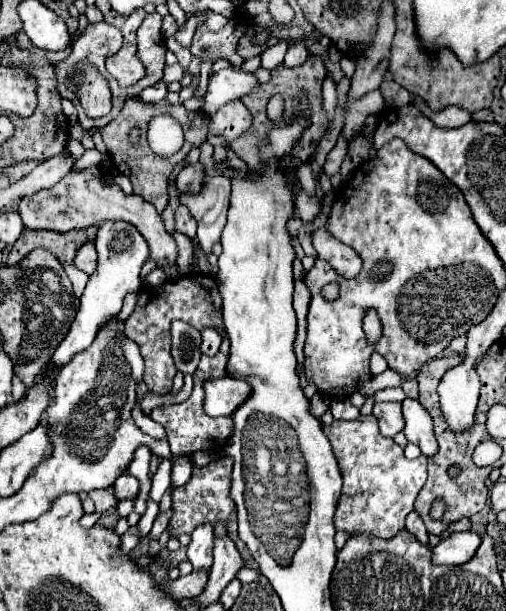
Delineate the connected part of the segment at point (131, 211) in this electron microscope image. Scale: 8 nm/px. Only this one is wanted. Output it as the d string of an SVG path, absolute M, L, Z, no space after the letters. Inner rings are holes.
M98 165L82 169L78 173L70 173L60 179L52 189L42 189L32 197L24 197L20 201L18 213L22 215L24 227L28 229L50 229L60 233L100 225L108 219L122 219L132 223L142 233L142 237L150 245L150 257L160 269L176 265L178 259L178 245L174 237L166 231L156 207L138 195L126 195L120 185Z

